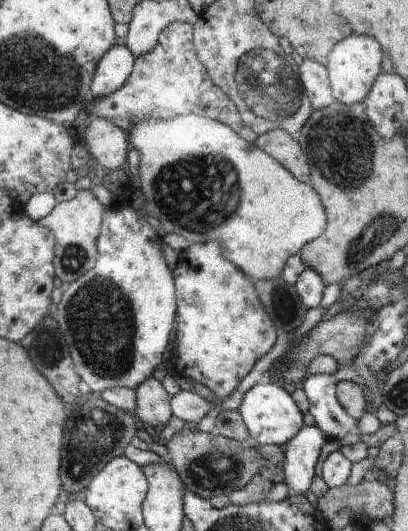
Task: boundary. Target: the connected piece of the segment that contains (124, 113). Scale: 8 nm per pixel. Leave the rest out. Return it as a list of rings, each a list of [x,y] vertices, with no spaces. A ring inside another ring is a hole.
[[[172,23],[170,27],[164,30],[158,37],[158,45],[154,50],[147,52],[146,55],[135,58],[133,75],[128,82],[122,88],[119,88],[112,96],[103,99],[95,98],[93,102],[88,104],[87,110],[91,112],[91,115],[96,115],[103,119],[127,119],[131,121],[132,124],[150,117],[163,119],[192,113],[217,120],[233,129],[243,140],[257,144],[258,134],[256,134],[253,129],[249,129],[242,122],[241,114],[234,106],[234,102],[207,76],[206,70],[203,69],[201,62],[198,60],[197,53],[195,53],[193,39],[193,26],[188,23]]]

